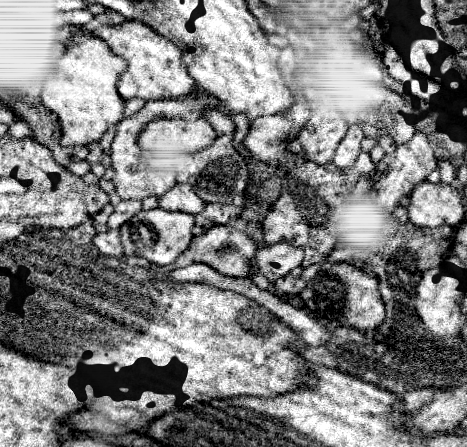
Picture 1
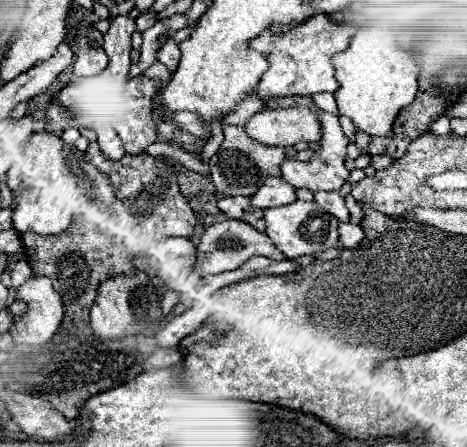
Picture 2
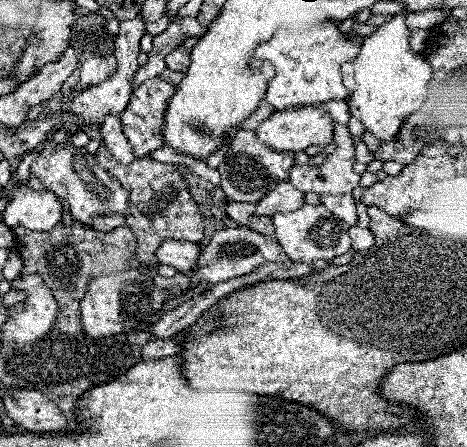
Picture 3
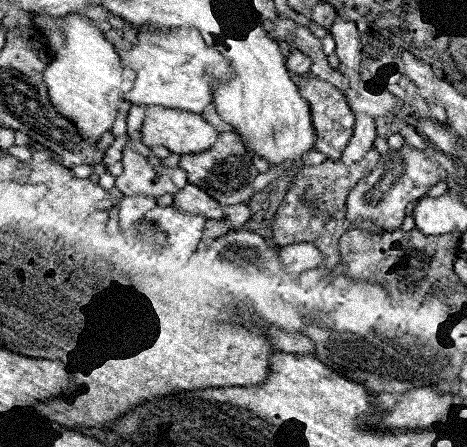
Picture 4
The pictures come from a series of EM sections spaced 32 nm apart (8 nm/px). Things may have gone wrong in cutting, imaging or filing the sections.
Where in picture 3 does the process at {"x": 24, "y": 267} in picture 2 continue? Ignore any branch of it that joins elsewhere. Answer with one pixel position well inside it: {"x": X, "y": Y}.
{"x": 13, "y": 268}

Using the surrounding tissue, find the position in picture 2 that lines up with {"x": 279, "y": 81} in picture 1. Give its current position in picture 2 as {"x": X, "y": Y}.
{"x": 178, "y": 75}

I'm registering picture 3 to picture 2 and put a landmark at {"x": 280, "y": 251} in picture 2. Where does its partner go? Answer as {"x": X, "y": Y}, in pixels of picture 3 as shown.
{"x": 289, "y": 257}

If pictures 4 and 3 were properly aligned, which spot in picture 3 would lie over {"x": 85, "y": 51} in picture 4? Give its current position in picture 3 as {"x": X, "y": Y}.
{"x": 390, "y": 48}

